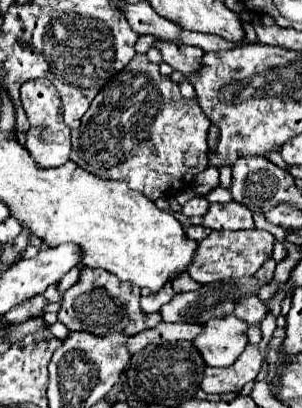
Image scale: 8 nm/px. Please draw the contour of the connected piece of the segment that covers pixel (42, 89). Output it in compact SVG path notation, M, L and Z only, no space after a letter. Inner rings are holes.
M31 79L21 87L21 101L23 109L29 119L29 131L25 133L27 141L25 147L27 151L35 157L39 165L51 165L59 167L69 161L69 151L71 151L71 131L63 121L63 109L61 109L61 99L57 91L53 89L51 81L47 79Z

